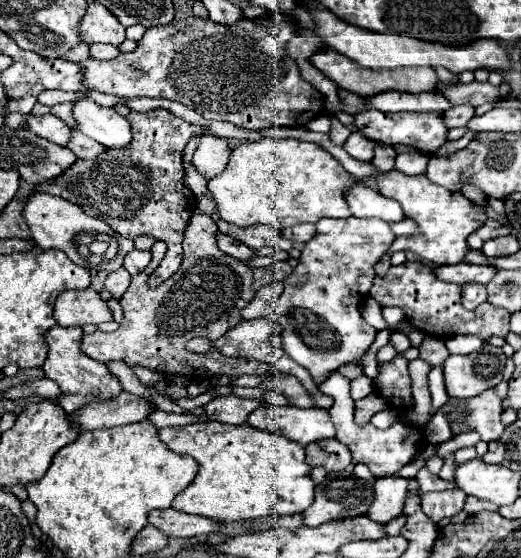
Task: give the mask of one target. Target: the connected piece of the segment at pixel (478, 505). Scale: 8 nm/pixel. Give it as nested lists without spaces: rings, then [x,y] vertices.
[[[468,497],[466,499],[466,505],[464,505],[464,511],[468,515],[472,515],[472,513],[478,513],[478,511],[496,511],[498,507],[498,505],[490,501],[478,499],[477,497]]]

